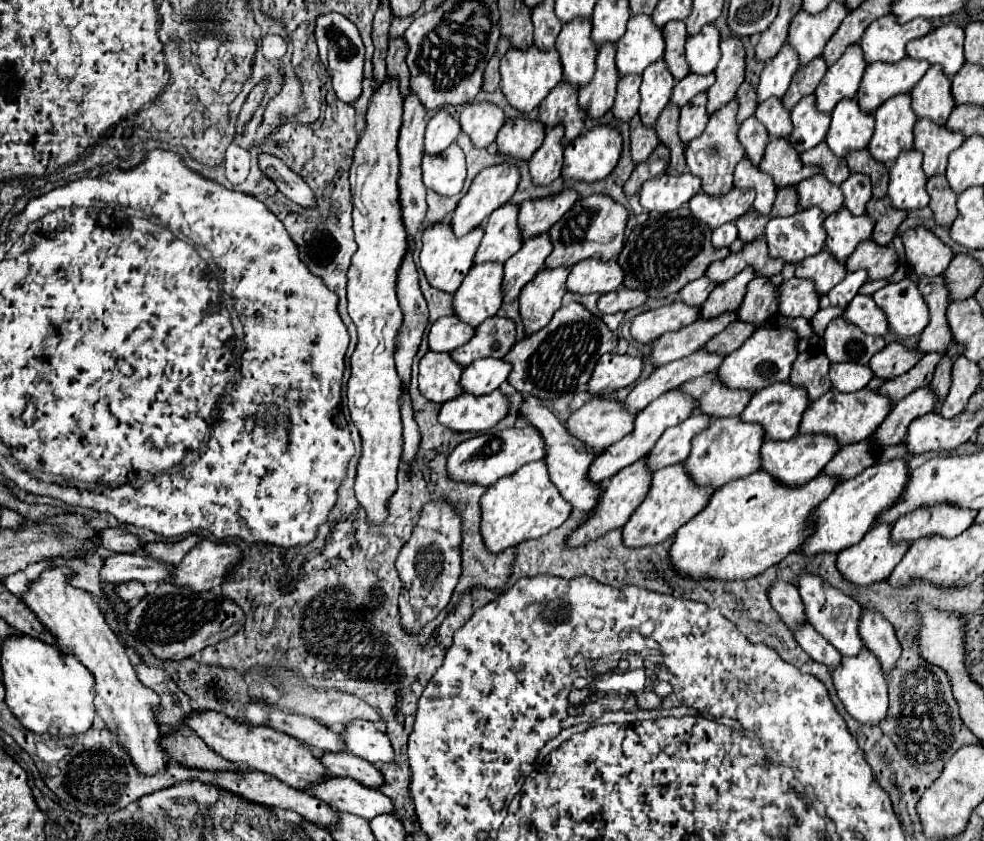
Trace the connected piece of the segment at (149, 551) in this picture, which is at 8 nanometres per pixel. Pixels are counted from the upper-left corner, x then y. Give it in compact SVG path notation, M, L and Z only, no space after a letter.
M189 535L189 537L185 537L181 541L173 541L173 543L171 541L167 541L167 543L163 543L163 541L145 543L143 553L165 563L165 565L177 565L185 557L185 553L189 553L199 541L201 539L197 535Z

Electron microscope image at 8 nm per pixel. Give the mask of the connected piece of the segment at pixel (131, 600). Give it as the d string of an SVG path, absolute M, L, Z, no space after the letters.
M137 581L119 583L119 585L115 587L115 593L117 593L117 597L119 597L121 601L125 601L129 607L133 607L139 599L143 599L143 597L147 595L145 587L143 587L141 583L137 583Z

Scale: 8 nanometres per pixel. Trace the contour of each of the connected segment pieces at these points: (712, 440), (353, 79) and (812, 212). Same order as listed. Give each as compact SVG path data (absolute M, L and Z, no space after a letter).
M725 417L711 421L711 425L701 431L693 443L691 453L683 461L685 473L693 479L697 487L721 487L729 481L747 477L759 471L759 447L763 443L763 427L757 423L743 423L739 417Z
M325 13L317 17L315 41L319 45L319 59L333 79L333 89L337 97L345 103L353 103L361 95L361 81L363 81L365 47L359 29L347 17L341 17L341 13Z
M817 207L805 209L791 217L775 217L767 223L765 239L771 259L799 263L805 257L817 255L825 245L823 213Z

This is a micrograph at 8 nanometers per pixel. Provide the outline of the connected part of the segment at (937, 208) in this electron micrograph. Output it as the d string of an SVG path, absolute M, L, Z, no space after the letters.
M937 175L931 177L927 181L927 193L931 197L931 211L933 211L933 219L937 221L937 225L941 225L943 229L949 229L949 225L955 221L957 217L957 207L955 207L955 199L957 195L951 191L951 187L947 185L945 175Z

